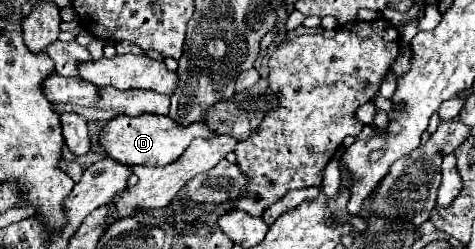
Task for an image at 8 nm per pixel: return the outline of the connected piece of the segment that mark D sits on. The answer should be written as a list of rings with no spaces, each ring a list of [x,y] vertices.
[[[140,114],[140,116],[118,116],[110,120],[100,134],[100,146],[106,154],[120,164],[142,164],[142,166],[166,166],[172,164],[176,158],[184,154],[194,138],[212,138],[214,132],[202,124],[192,122],[188,126],[180,126],[170,116],[156,116],[156,114]]]

